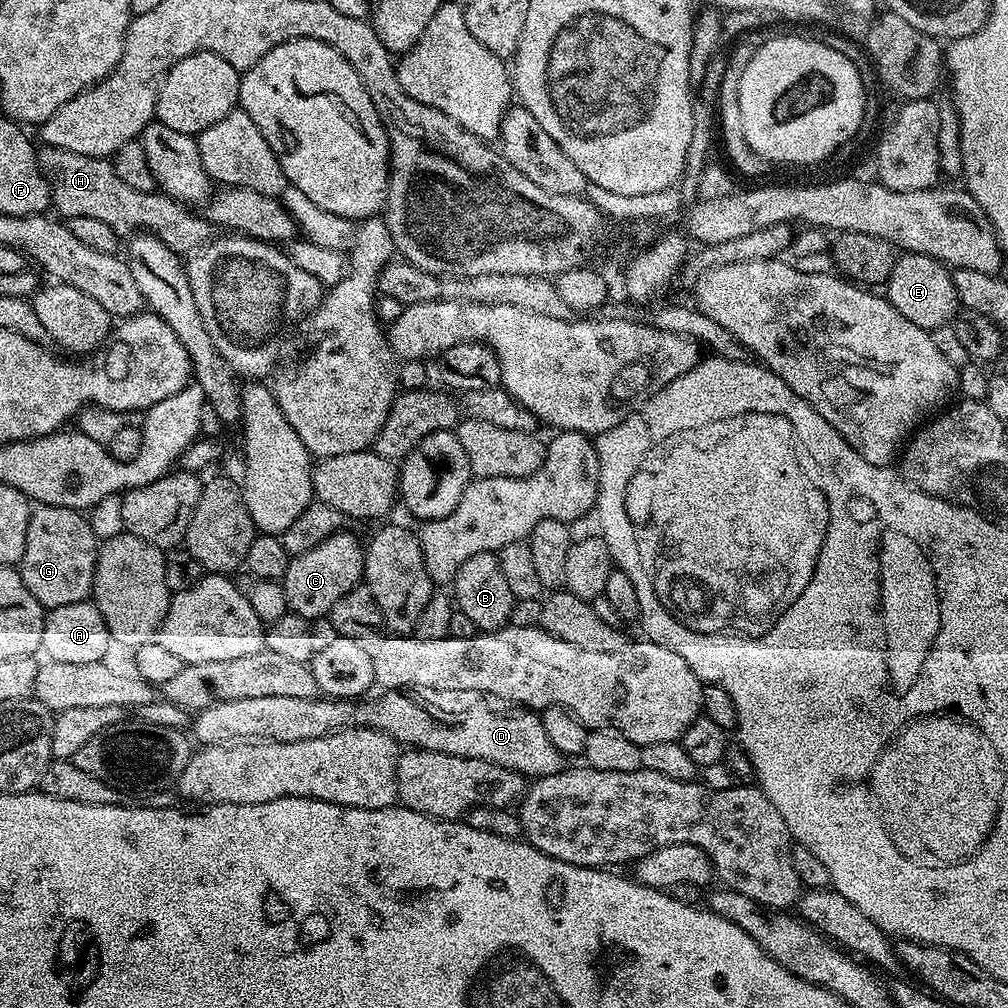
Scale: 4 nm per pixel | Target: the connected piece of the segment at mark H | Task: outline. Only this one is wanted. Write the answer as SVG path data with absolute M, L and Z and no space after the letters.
M41 147L36 153L36 160L40 164L40 173L46 178L46 182L52 187L51 207L61 212L59 215L64 218L98 218L106 222L111 228L121 234L135 234L141 232L152 232L170 250L181 254L191 254L198 248L203 248L209 240L213 239L214 228L209 224L203 215L195 216L195 211L181 204L173 196L165 196L163 192L143 192L133 190L126 186L122 178L112 169L107 159L99 156L87 156L86 154L70 154L70 150L58 150L57 148Z

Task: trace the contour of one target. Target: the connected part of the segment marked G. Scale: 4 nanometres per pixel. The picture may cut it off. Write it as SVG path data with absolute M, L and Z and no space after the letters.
M41 504L31 509L26 526L26 546L18 571L26 590L45 610L88 600L96 573L98 541L83 511Z

